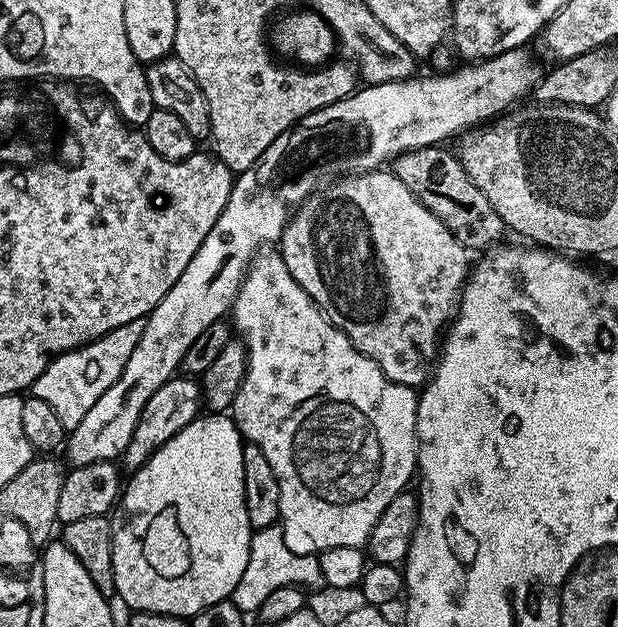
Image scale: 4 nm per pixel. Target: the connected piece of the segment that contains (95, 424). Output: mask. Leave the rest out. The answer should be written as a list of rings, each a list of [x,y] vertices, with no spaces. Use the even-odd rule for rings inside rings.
[[[507,53],[466,65],[470,67],[462,67],[459,71],[434,73],[438,75],[426,75],[423,79],[411,77],[359,86],[347,99],[305,115],[289,131],[280,133],[276,141],[268,145],[265,153],[248,170],[237,172],[234,188],[230,191],[220,217],[216,217],[216,225],[208,229],[208,237],[204,237],[200,249],[196,249],[192,261],[188,261],[176,285],[168,289],[165,297],[150,312],[142,328],[140,341],[136,349],[132,349],[132,357],[128,357],[128,365],[124,365],[117,381],[104,389],[104,393],[100,393],[96,405],[92,405],[92,409],[84,413],[84,421],[80,421],[80,425],[69,432],[64,443],[64,452],[71,459],[69,462],[79,467],[89,463],[121,460],[136,429],[136,421],[140,419],[144,405],[148,405],[148,397],[152,397],[152,393],[156,393],[160,385],[175,378],[182,366],[184,353],[188,353],[188,345],[192,345],[192,341],[196,341],[196,337],[200,337],[200,333],[204,333],[208,325],[219,322],[225,316],[222,315],[225,311],[227,314],[233,308],[234,298],[238,295],[250,262],[263,245],[269,244],[266,243],[269,239],[281,240],[282,230],[292,219],[290,206],[293,203],[304,202],[306,194],[316,190],[325,179],[334,181],[347,175],[377,171],[404,153],[421,147],[437,147],[445,144],[445,139],[457,131],[465,132],[493,120],[499,114],[498,103],[510,103],[517,95],[526,91],[526,83],[522,80],[526,75],[526,63],[514,58],[518,57]]]

